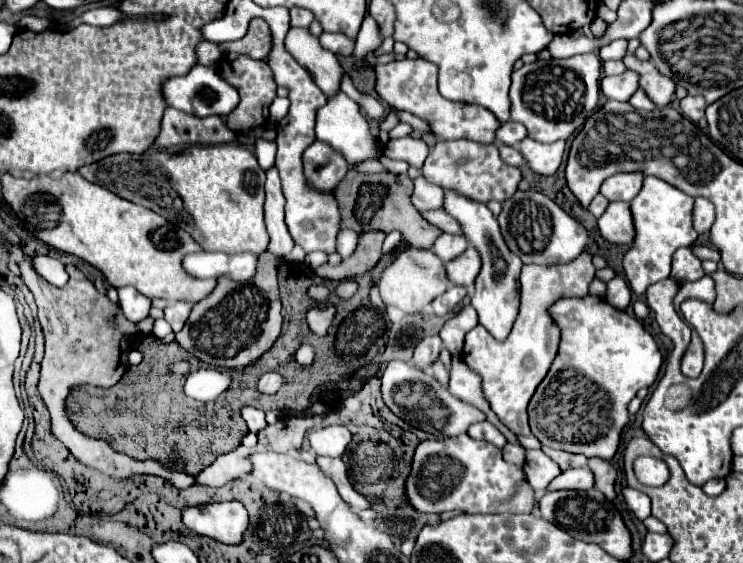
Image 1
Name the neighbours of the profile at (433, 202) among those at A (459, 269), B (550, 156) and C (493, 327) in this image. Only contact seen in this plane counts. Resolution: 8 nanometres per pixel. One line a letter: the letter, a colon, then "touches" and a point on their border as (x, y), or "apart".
A: apart
B: apart
C: touches (444, 200)

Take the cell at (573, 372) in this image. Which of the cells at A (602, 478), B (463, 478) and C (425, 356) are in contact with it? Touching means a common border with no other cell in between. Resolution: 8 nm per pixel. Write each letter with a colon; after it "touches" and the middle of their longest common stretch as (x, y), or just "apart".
A: touches (600, 457)
B: apart
C: apart

